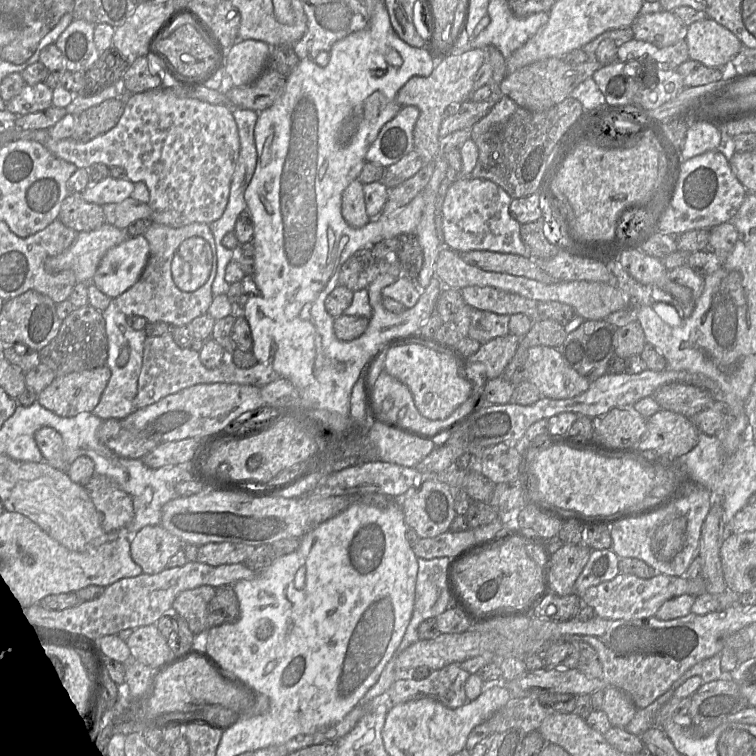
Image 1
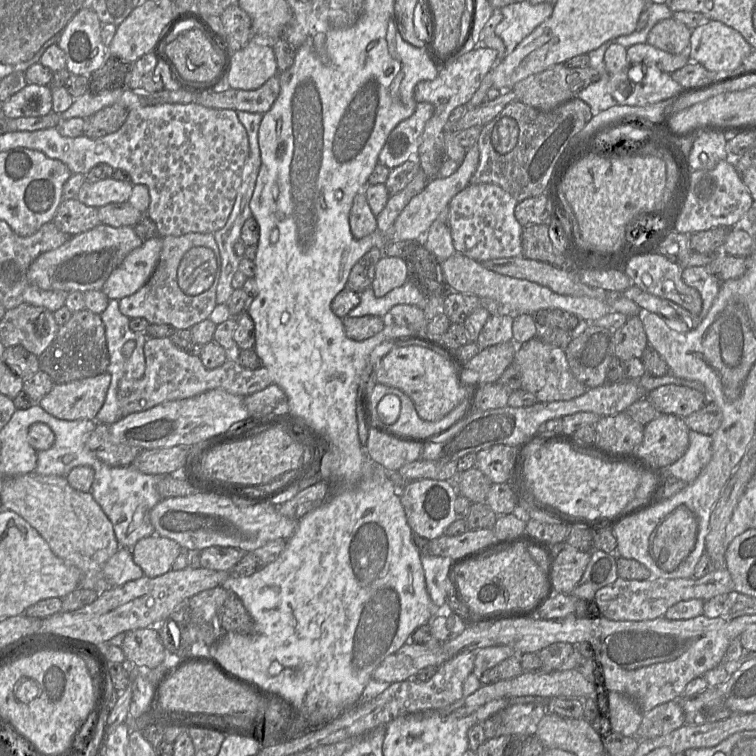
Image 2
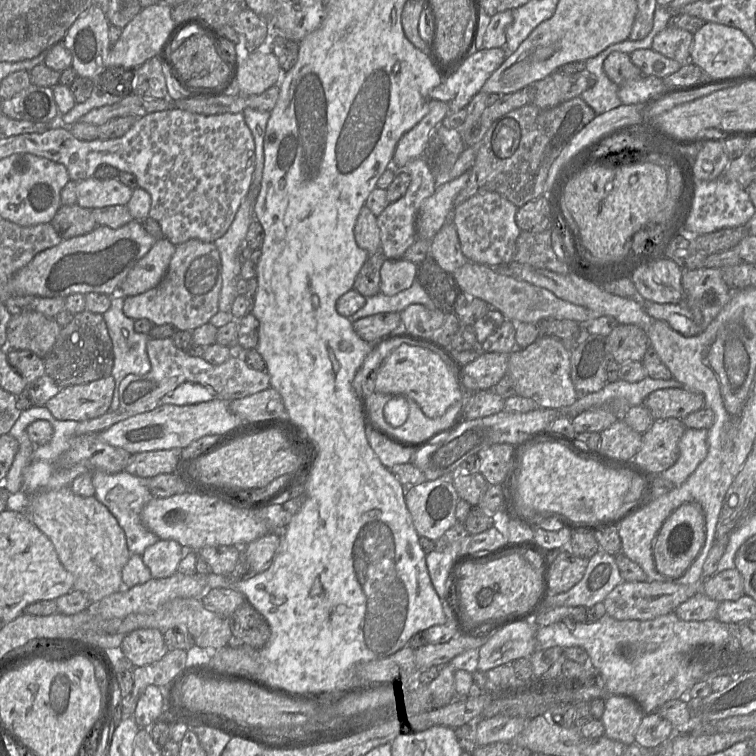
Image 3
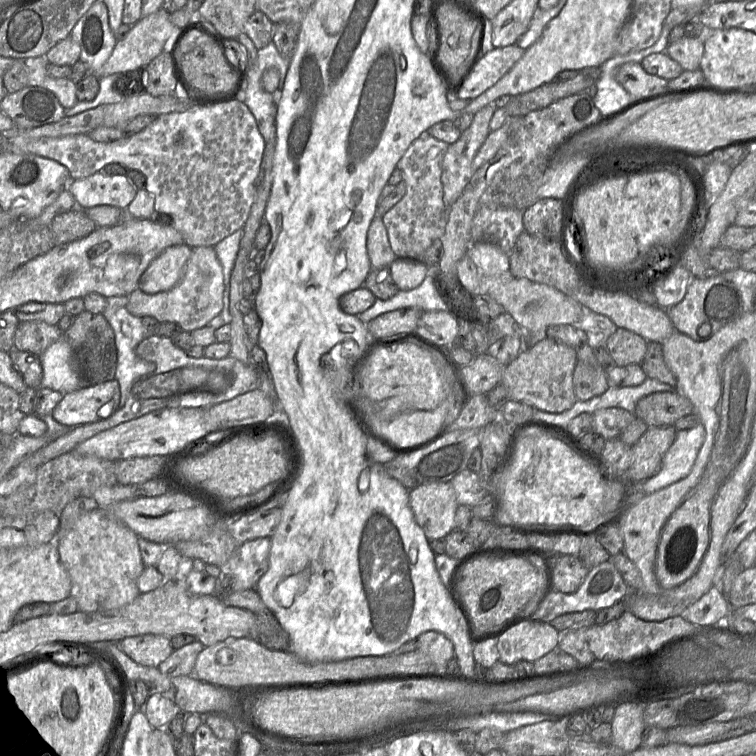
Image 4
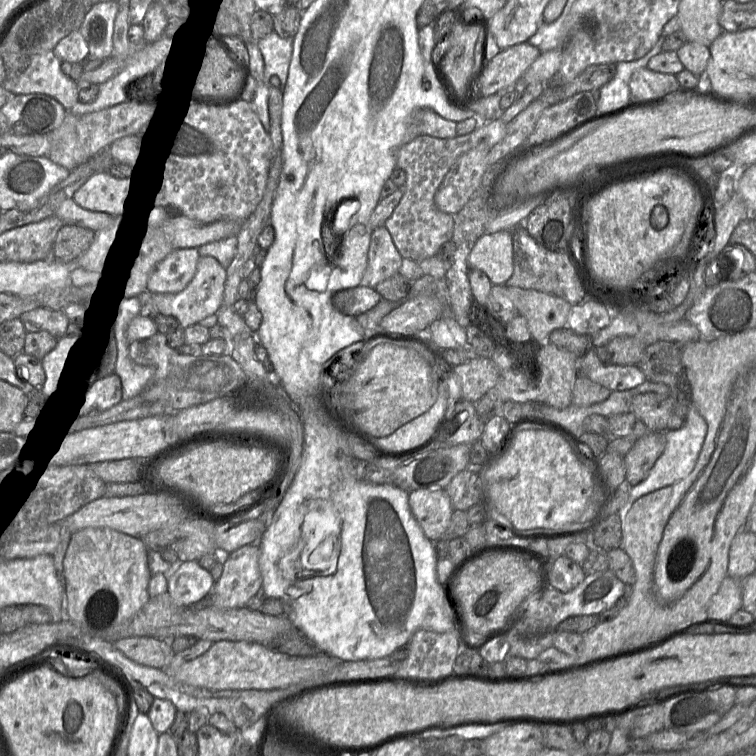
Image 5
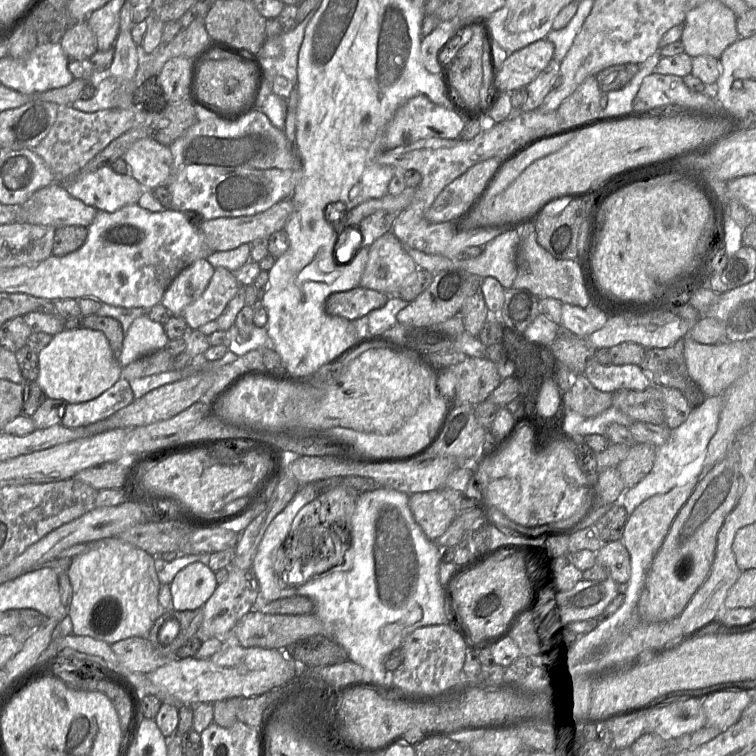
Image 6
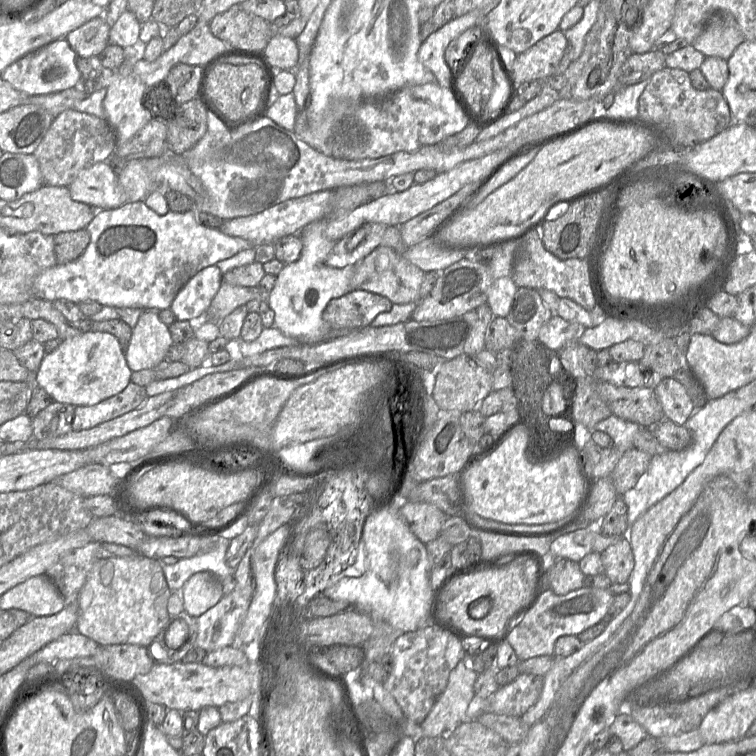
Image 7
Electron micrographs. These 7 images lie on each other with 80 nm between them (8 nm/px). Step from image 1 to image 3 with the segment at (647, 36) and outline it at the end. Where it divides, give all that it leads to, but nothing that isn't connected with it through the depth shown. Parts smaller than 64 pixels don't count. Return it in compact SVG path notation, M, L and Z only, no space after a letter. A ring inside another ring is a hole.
M668 26L653 39L652 49L679 62L682 66L691 62L693 34L676 27Z

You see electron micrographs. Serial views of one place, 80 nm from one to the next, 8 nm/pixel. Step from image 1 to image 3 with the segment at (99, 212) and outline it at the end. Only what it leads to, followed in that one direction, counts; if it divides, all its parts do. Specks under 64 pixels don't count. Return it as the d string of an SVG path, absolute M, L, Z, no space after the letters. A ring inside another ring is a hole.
M77 203L62 205L51 225L63 240L88 234L98 226L92 209L81 207Z

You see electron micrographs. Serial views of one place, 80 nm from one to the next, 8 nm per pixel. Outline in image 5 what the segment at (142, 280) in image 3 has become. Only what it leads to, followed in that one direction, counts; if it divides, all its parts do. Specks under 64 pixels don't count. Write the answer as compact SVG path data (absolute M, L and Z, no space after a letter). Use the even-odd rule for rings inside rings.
M196 248L170 253L152 276L150 296L163 297L182 292L193 279L200 257Z

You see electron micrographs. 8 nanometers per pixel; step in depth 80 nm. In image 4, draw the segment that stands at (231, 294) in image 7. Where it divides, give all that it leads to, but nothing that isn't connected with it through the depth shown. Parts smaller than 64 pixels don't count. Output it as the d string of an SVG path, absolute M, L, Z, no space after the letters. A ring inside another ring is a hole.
M213 247L192 248L179 282L170 290L146 294L138 288L128 295L127 310L137 317L153 317L159 322L177 324L182 331L193 332L203 328L220 315L223 309L224 276L222 266Z

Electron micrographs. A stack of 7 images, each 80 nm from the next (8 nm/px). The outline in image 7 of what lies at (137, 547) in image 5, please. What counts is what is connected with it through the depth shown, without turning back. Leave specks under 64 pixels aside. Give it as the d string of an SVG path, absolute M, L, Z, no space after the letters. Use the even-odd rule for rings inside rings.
M146 556L100 559L79 593L76 630L100 646L136 644L148 647L170 619L167 603L171 594L157 559Z

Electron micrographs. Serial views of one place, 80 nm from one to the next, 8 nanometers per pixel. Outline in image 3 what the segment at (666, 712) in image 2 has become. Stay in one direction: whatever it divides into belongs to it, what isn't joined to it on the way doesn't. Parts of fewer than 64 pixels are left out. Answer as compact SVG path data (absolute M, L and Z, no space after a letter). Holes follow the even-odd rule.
M657 711L645 714L635 735L635 743L646 748L657 747L675 734L673 725Z

